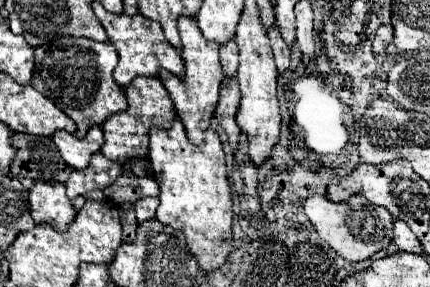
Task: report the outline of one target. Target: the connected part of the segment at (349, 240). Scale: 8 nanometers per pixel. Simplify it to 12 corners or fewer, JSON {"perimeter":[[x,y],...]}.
{"perimeter":[[361,194],[303,202],[315,232],[349,262],[393,238],[393,216]]}

